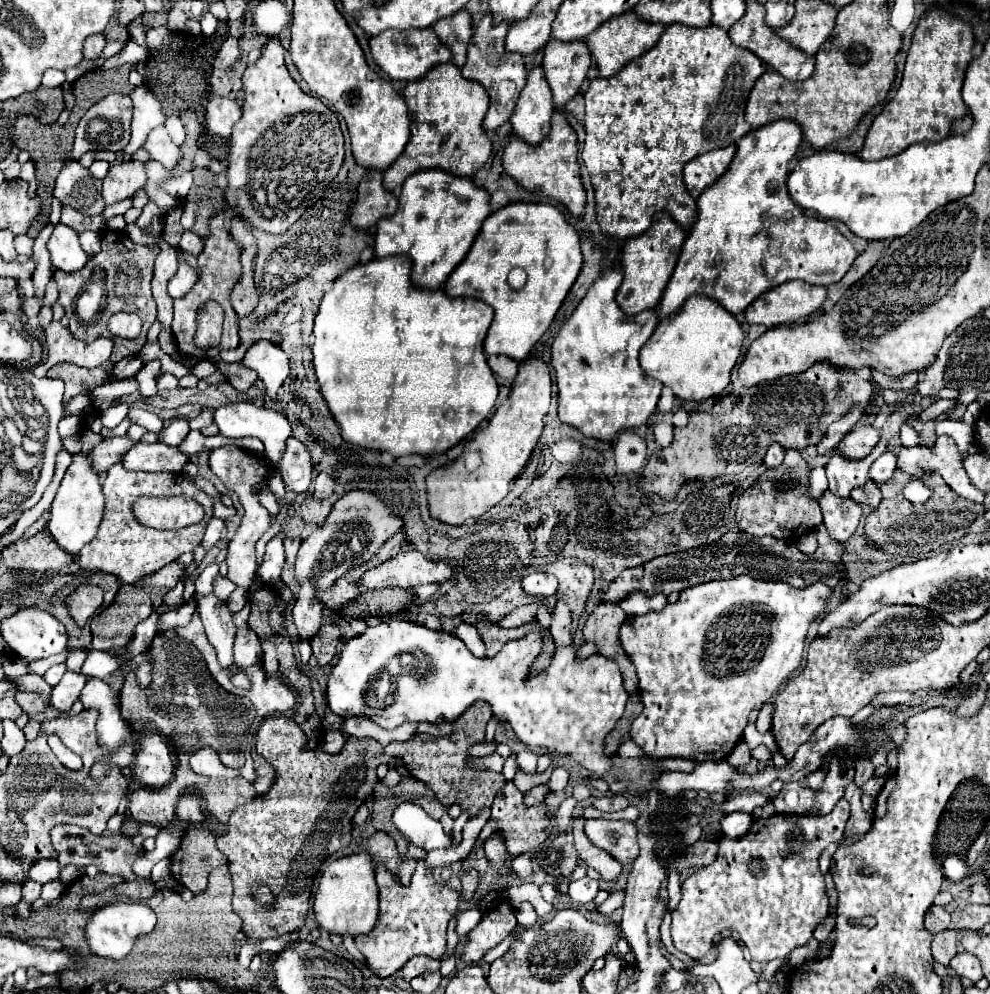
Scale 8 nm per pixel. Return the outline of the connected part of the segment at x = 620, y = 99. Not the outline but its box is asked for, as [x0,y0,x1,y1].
[582,23,768,239]

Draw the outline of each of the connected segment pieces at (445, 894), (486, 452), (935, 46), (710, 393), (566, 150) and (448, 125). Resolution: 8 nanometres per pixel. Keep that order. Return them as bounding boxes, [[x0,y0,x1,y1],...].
[[354,859,460,977],[426,357,550,525],[858,7,972,161],[640,295,744,401],[502,111,586,215],[384,63,492,193]]

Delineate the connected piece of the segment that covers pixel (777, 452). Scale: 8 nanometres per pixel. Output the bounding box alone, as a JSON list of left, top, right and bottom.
[764,443,784,467]

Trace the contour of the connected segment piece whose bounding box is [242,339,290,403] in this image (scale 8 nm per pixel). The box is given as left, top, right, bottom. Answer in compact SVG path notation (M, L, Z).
M256 341L244 355L242 365L254 369L264 383L264 391L272 403L276 403L278 389L288 377L288 355L272 341Z

